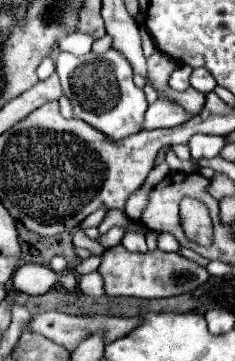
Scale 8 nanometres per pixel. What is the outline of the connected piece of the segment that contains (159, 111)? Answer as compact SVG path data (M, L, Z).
M156 100L154 104L148 106L146 116L144 116L144 130L158 130L158 128L172 128L180 126L182 122L190 120L192 116L186 110L176 110L170 102L160 102Z

